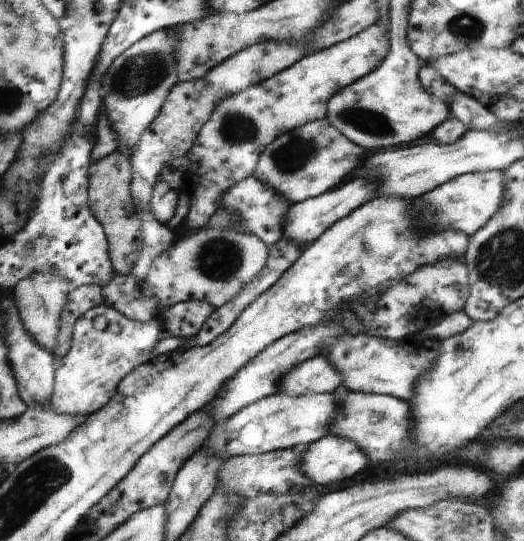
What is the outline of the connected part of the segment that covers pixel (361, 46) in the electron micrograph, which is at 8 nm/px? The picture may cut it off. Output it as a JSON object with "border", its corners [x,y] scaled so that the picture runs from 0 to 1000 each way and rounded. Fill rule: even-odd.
{"border":[[[714,43],[658,76],[576,104],[565,118],[496,155],[431,179],[431,189],[424,189],[416,203],[408,201],[408,226],[385,240],[378,270],[355,287],[378,340],[368,348],[368,373],[349,416],[366,425],[389,423],[420,384],[431,353],[483,325],[500,285],[540,244],[552,246],[595,222],[618,220],[630,181],[664,155],[702,140],[744,100],[742,59],[742,43]]]}

